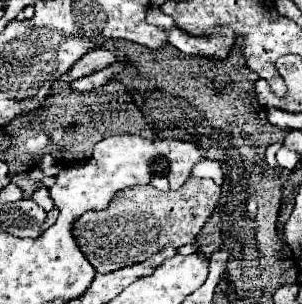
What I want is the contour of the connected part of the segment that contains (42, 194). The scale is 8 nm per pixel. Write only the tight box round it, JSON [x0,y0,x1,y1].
[32,187,54,212]

